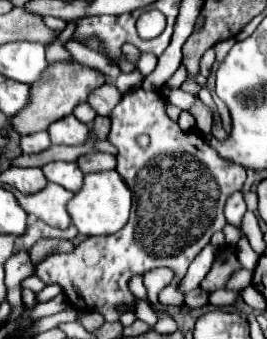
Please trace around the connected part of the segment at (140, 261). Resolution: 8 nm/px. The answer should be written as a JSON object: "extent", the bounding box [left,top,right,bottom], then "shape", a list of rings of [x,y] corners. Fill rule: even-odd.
{"extent":[37,87,245,322],"shape":[[[139,87],[139,89],[133,89],[133,91],[125,93],[125,95],[121,97],[121,101],[117,103],[117,107],[115,107],[115,109],[111,111],[111,115],[109,115],[109,117],[111,117],[109,141],[119,149],[119,153],[117,153],[117,173],[125,179],[127,187],[133,191],[133,209],[131,209],[129,223],[127,223],[119,233],[115,233],[115,235],[87,237],[83,243],[79,243],[79,245],[75,247],[73,253],[55,253],[55,255],[49,255],[49,257],[47,257],[45,261],[41,261],[39,267],[37,267],[37,275],[39,275],[47,285],[51,285],[51,283],[59,283],[59,285],[63,287],[67,299],[71,299],[71,303],[75,305],[75,307],[97,311],[104,316],[106,322],[119,321],[119,317],[123,312],[117,311],[116,308],[117,306],[124,304],[124,288],[129,288],[128,282],[133,275],[137,275],[137,273],[145,273],[145,271],[155,269],[155,267],[171,267],[171,269],[175,271],[175,279],[173,279],[173,283],[171,283],[169,287],[165,287],[165,289],[159,293],[159,303],[161,303],[161,305],[167,305],[167,307],[169,307],[169,305],[183,305],[183,303],[185,303],[185,295],[179,291],[179,283],[181,283],[181,279],[187,275],[187,269],[189,269],[191,261],[193,261],[193,259],[199,255],[199,251],[209,243],[211,235],[213,235],[215,231],[221,231],[221,229],[227,225],[225,215],[223,215],[223,207],[225,207],[227,199],[229,199],[235,191],[241,191],[241,187],[243,187],[243,183],[245,183],[245,169],[243,169],[243,167],[239,167],[237,163],[231,163],[231,161],[227,161],[227,159],[221,159],[219,153],[205,141],[205,137],[203,137],[203,133],[201,133],[199,129],[183,131],[183,129],[179,127],[177,121],[169,119],[169,115],[165,113],[165,105],[167,105],[167,99],[163,97],[161,91],[145,91],[145,89]],[[139,135],[149,135],[151,143],[149,143],[147,147],[141,147],[141,145],[137,143],[137,137],[139,137]]]}

